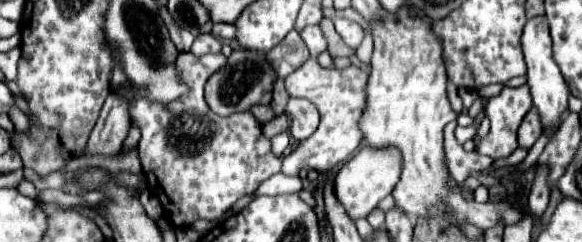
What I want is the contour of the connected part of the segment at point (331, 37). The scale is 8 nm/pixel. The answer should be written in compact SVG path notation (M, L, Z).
M321 20L321 28L323 28L325 36L327 36L327 42L329 42L327 52L331 54L331 58L337 58L337 56L347 56L347 58L349 58L349 56L355 56L355 50L349 48L349 46L341 40L341 36L335 32L331 20Z

